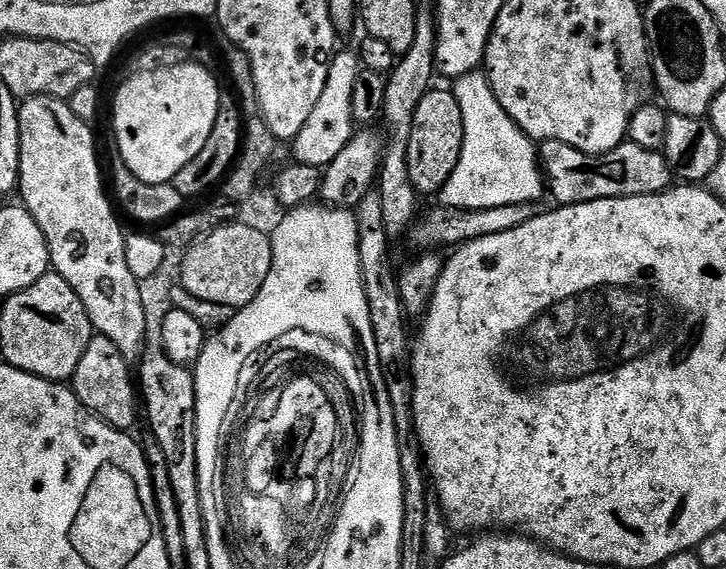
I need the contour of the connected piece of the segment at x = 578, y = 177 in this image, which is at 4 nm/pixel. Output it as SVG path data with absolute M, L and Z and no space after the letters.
M546 140L539 145L538 159L546 177L546 188L557 205L585 204L610 198L649 196L673 187L674 175L663 151L642 150L642 146L625 142L601 156L588 156L566 142Z

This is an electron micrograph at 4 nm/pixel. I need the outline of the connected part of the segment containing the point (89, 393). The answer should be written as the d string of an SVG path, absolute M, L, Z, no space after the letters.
M93 335L90 346L86 348L78 370L70 382L73 392L84 406L106 421L112 428L131 431L138 416L138 394L132 379L131 367L122 358L121 351L105 336Z

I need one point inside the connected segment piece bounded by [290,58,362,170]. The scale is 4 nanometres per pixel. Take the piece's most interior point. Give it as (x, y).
(330, 129)

